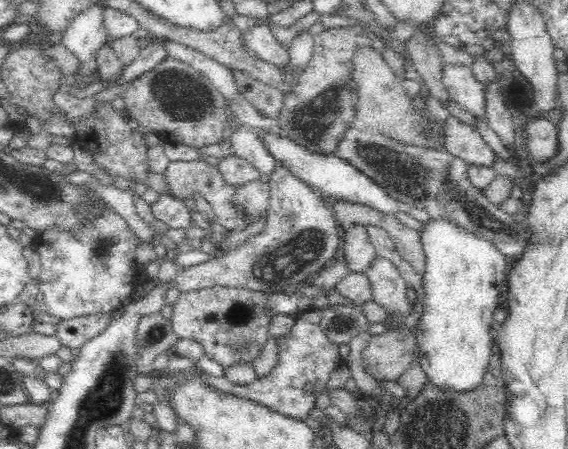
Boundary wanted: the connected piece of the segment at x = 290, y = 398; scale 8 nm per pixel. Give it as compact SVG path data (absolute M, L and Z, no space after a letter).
M311 308L304 312L299 312L295 316L294 325L290 332L275 339L278 344L278 357L276 365L271 371L251 383L250 385L231 384L223 376L214 377L208 375L201 369L186 368L180 371L174 371L159 377L151 383L151 391L155 393L157 402L175 410L173 402L174 390L179 390L185 386L191 379L200 379L209 390L217 394L232 395L239 399L246 399L249 402L255 402L263 407L268 407L277 414L286 415L296 420L304 421L310 417L309 411L316 407L315 402L320 398L326 389L331 372L339 366L339 348L335 343L331 343L323 332L319 329L320 310Z

